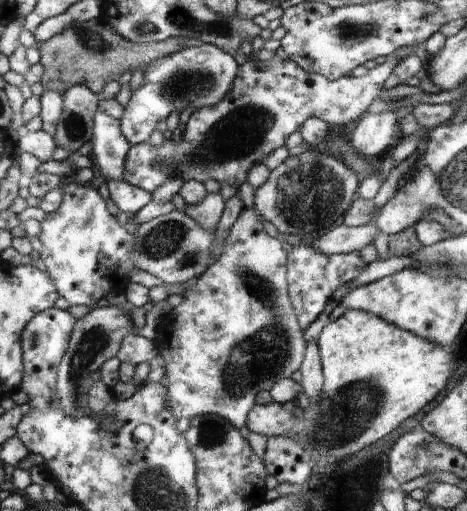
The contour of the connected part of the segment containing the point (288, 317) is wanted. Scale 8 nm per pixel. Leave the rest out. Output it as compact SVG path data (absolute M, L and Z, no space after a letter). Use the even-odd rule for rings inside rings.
M254 208L244 209L240 216L238 216L236 223L230 228L230 234L228 234L226 246L224 246L224 250L222 250L222 256L216 258L216 260L208 266L206 272L198 277L196 284L183 295L184 302L172 308L172 310L163 317L163 323L167 323L168 328L176 332L176 338L174 338L174 334L172 334L172 336L164 334L168 340L164 340L164 342L154 340L155 344L159 347L159 356L166 362L166 368L162 371L162 376L168 379L164 406L166 406L178 420L181 418L192 419L204 414L218 414L222 416L222 418L230 420L238 430L245 430L246 420L250 410L252 410L252 406L255 404L256 396L258 396L262 390L269 392L270 388L272 388L276 382L291 378L292 374L300 369L302 356L304 356L304 348L306 348L304 334L300 332L300 326L298 326L298 322L296 322L296 316L294 316L294 312L292 312L292 304L290 304L288 298L285 250L282 248L278 238L272 238L272 236L269 236L264 231L260 214ZM170 340L186 340L186 342L178 342L178 344L186 344L186 346L172 346Z

